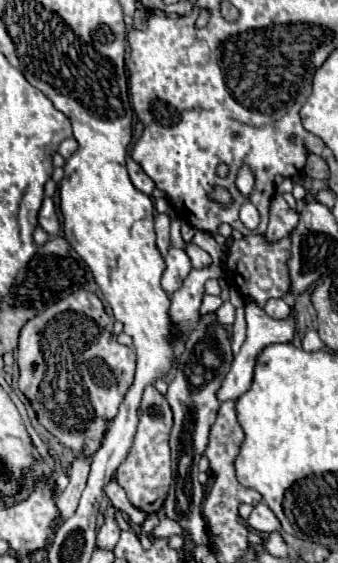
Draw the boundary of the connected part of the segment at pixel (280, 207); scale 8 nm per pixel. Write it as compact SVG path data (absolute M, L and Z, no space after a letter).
M276 194L270 204L270 222L268 222L268 230L264 234L264 240L276 242L276 240L288 236L292 232L292 228L296 226L296 222L298 222L298 214L288 210L286 200L280 194Z

